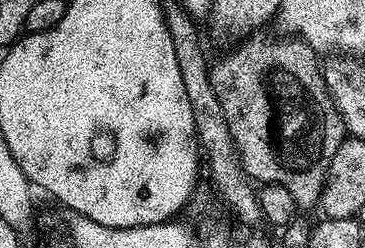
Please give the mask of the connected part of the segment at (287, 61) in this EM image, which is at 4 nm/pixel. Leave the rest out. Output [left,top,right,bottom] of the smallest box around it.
[210,35,345,210]

